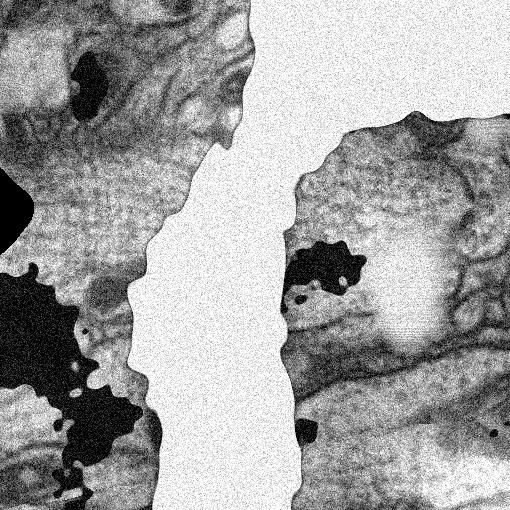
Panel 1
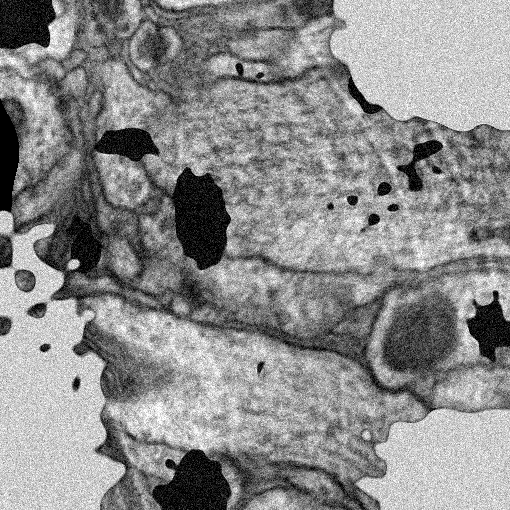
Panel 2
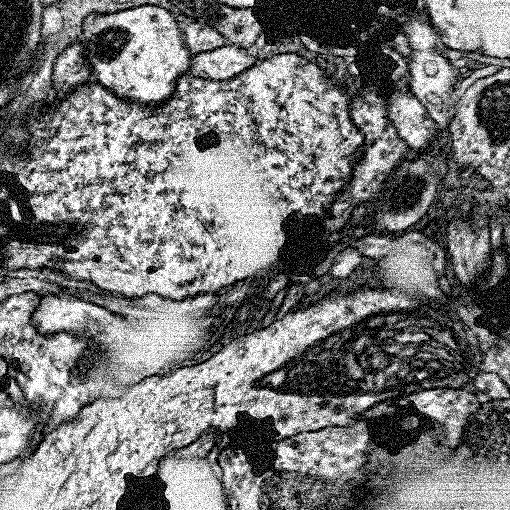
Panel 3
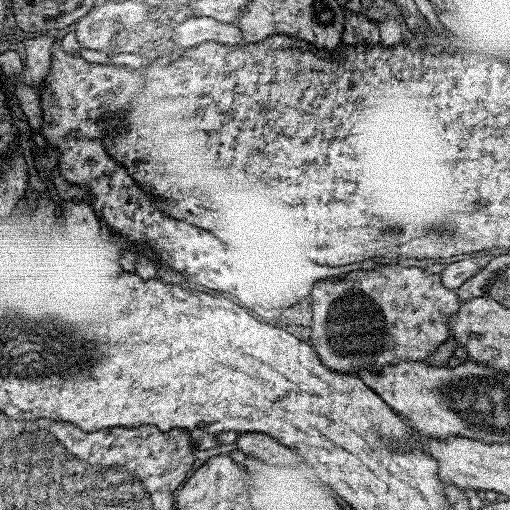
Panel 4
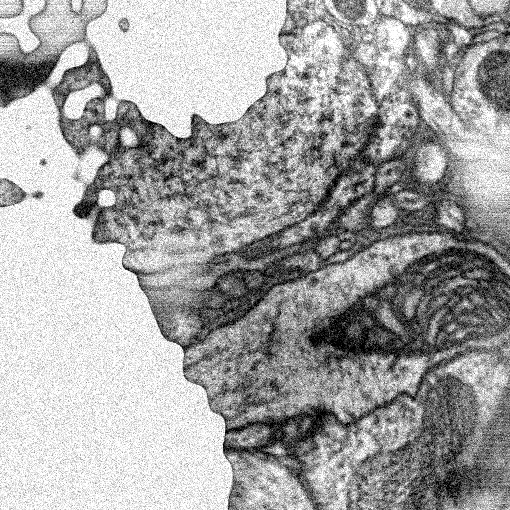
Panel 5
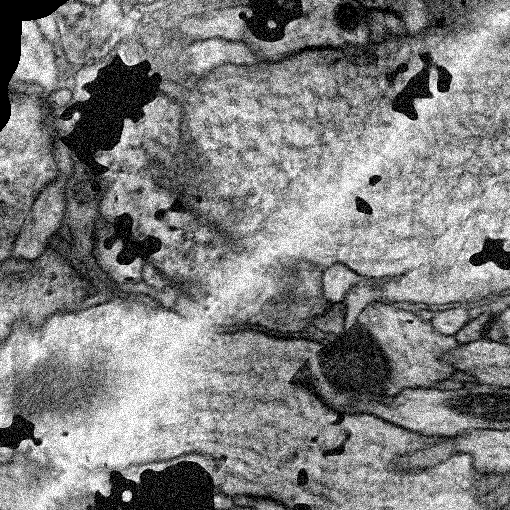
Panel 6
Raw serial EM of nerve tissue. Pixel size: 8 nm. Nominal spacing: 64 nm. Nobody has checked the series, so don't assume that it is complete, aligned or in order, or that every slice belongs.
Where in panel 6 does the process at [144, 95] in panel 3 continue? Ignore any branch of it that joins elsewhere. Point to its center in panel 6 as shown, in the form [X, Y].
[333, 19]

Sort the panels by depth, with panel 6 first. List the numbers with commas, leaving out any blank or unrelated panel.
6, 4, 2, 1, 5, 3

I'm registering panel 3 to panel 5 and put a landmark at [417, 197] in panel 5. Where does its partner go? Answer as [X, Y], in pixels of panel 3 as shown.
[388, 242]

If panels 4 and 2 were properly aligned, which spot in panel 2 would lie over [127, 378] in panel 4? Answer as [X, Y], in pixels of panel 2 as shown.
[164, 400]

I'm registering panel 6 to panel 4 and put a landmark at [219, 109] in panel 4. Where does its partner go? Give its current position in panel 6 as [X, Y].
[273, 141]

